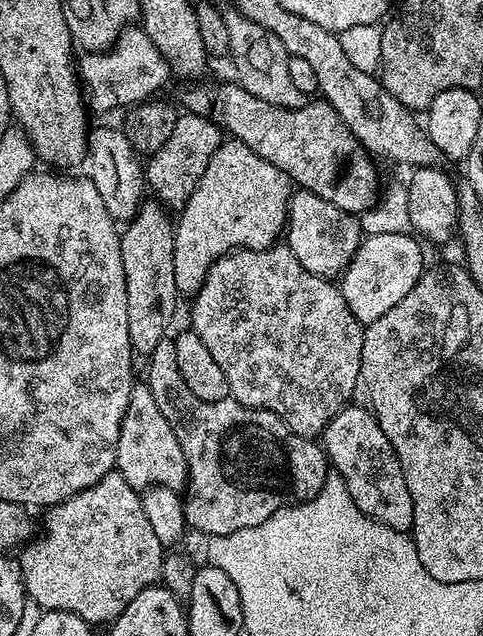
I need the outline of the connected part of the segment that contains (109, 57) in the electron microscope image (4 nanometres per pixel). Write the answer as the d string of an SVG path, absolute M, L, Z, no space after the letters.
M137 25L126 27L109 50L82 56L76 68L90 112L113 111L116 107L128 109L140 105L152 100L152 95L171 79L169 62L159 53L151 37L147 37L147 33Z

